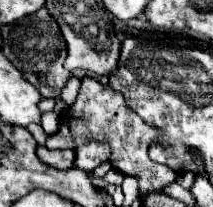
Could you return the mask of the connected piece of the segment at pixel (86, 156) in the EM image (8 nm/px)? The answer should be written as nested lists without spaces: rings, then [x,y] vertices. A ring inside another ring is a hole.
[[[90,142],[84,144],[82,148],[76,150],[76,168],[92,172],[96,166],[106,162],[110,158],[110,146],[100,144],[100,142]]]

